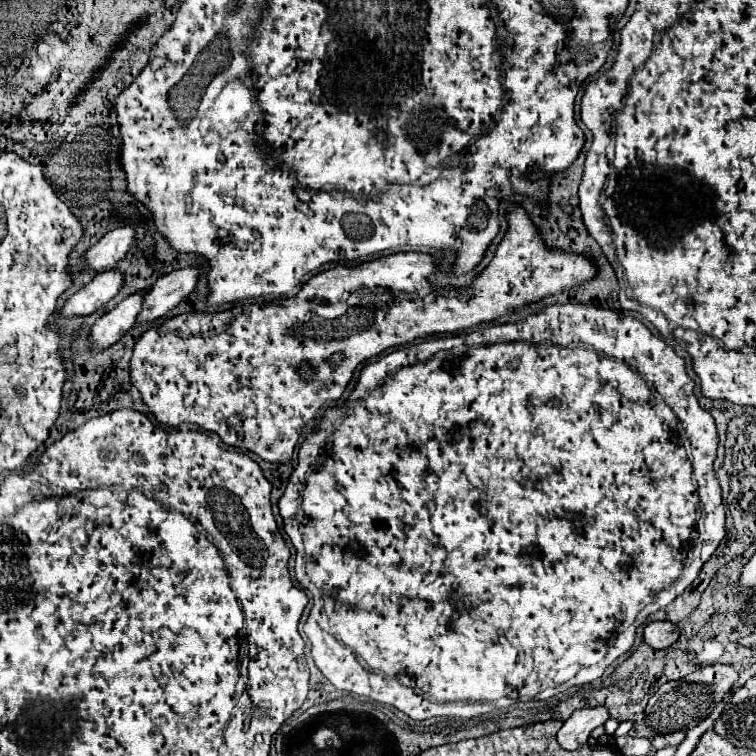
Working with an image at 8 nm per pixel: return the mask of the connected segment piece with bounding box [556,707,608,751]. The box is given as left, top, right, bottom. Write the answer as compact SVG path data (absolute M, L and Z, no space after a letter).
M588 707L588 709L574 711L570 715L570 719L564 721L564 725L560 727L560 731L556 735L558 745L562 749L574 751L574 749L586 745L592 729L596 729L598 725L604 725L606 721L608 721L606 707Z

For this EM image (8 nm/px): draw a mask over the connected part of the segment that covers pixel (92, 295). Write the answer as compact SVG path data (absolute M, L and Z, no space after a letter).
M106 269L100 271L86 287L82 287L78 293L74 293L62 307L64 315L90 315L102 305L106 305L110 299L114 299L122 285L124 275L118 269Z

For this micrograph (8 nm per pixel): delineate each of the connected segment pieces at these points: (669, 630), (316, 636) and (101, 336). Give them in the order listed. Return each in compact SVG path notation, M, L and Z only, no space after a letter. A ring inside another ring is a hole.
M656 621L656 623L648 623L644 627L644 641L652 647L652 649L668 649L678 641L678 627L670 621Z
M576 303L552 305L538 315L532 315L518 323L504 323L484 331L466 333L462 335L460 343L456 341L454 345L456 355L446 355L446 357L436 355L430 359L441 350L442 339L410 345L414 347L396 349L362 369L362 375L349 396L348 404L355 399L364 399L369 394L370 397L364 399L360 405L356 405L350 415L347 415L346 406L334 406L326 410L320 423L315 425L313 433L302 443L298 453L298 467L292 471L286 493L278 501L280 515L284 517L284 531L286 535L290 535L290 541L296 547L296 567L294 567L296 579L300 587L308 591L316 591L318 587L322 595L322 597L314 597L314 607L308 615L308 621L304 623L304 633L312 643L312 657L316 667L336 689L364 695L378 703L394 705L398 711L406 713L410 719L416 719L416 721L430 719L430 717L472 719L472 717L480 717L482 711L492 713L492 709L506 708L516 701L548 699L574 685L584 685L598 679L612 661L616 661L620 655L630 651L634 643L636 627L644 623L644 621L636 621L642 607L646 605L650 607L642 611L642 619L646 619L650 613L666 607L674 597L678 597L696 579L698 571L710 559L710 555L716 551L718 543L724 537L724 505L720 497L720 485L712 469L718 447L717 429L714 419L708 413L704 413L704 409L698 405L694 397L694 391L692 391L694 383L686 375L684 359L676 355L674 349L668 347L660 337L652 335L652 331L642 321L630 315L622 317L610 309L606 311L602 307L576 305ZM542 319L546 319L546 331L550 329L552 339L556 339L556 343L542 343L546 338L542 331ZM300 491L302 491L302 511L300 511L300 531L298 531L296 515L300 507Z
M138 291L134 295L128 295L112 311L102 315L94 323L94 327L90 331L94 351L102 351L102 349L114 345L126 331L130 331L136 325L136 317L142 311L144 297L146 297L146 291Z

